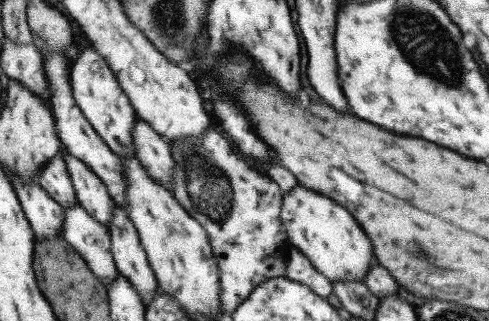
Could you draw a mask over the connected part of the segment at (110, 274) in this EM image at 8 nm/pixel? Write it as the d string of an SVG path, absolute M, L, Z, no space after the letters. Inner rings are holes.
M80 202L66 208L65 213L63 234L66 241L86 258L94 274L110 289L119 272L111 244L111 230L97 221Z

